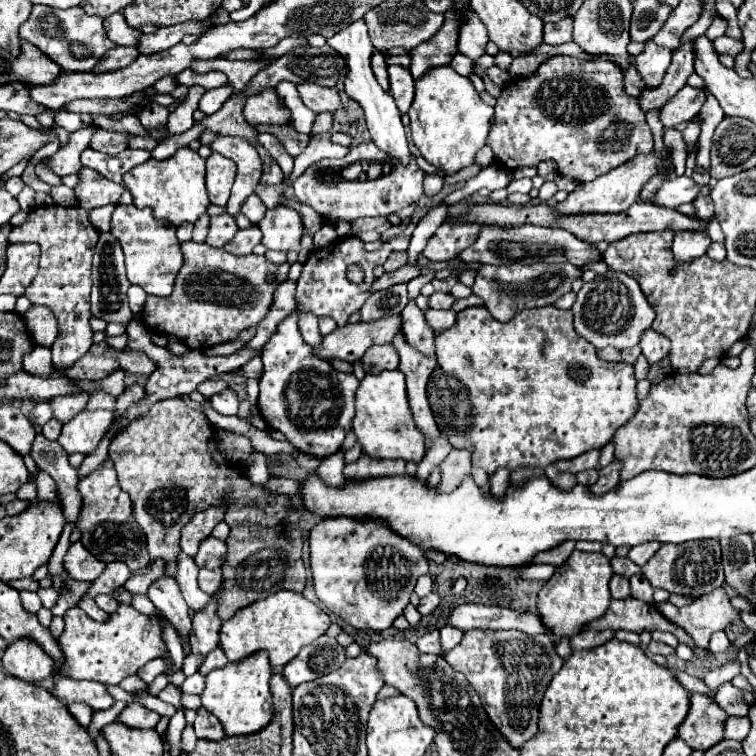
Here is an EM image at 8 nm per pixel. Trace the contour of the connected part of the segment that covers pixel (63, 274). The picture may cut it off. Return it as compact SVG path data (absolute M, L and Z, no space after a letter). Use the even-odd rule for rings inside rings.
M87 148L81 154L81 162L87 168L79 170L79 182L75 186L75 206L41 206L33 208L27 216L27 220L13 228L9 234L11 242L37 242L41 246L41 264L39 274L35 280L25 288L25 298L31 304L41 304L53 310L57 322L59 322L59 336L51 346L53 352L53 364L57 368L69 368L69 364L75 364L83 354L87 354L89 346L93 344L93 330L91 330L91 312L89 312L89 292L91 292L91 260L93 260L93 248L97 244L99 232L89 220L89 212L105 206L105 204L117 204L121 194L125 192L125 186L113 184L121 182L121 154L119 156L105 156L93 148Z

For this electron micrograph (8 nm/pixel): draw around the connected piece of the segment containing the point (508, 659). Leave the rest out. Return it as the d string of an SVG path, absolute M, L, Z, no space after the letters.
M467 630L461 644L445 654L445 660L453 670L467 676L481 696L485 712L515 748L535 736L539 704L551 678L563 666L549 634L531 638L519 630Z

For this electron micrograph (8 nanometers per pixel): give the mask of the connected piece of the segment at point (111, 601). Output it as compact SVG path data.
M100 594L97 595L94 600L102 610L109 614L115 612L119 606L119 602L117 602L112 595Z

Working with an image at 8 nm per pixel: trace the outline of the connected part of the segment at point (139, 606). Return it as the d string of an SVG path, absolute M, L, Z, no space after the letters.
M133 594L131 606L133 606L135 610L139 610L141 614L147 614L147 616L157 614L157 610L153 608L153 602L147 598L147 594Z

